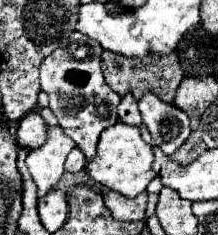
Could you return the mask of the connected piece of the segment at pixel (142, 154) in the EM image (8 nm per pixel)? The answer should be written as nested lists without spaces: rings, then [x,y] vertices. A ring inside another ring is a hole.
[[[118,121],[116,125],[102,131],[98,153],[94,161],[88,165],[88,173],[94,181],[110,187],[112,191],[118,191],[124,197],[136,197],[138,193],[146,191],[148,183],[156,177],[152,163],[154,163],[152,149],[140,137],[140,129],[136,125],[126,125]]]

